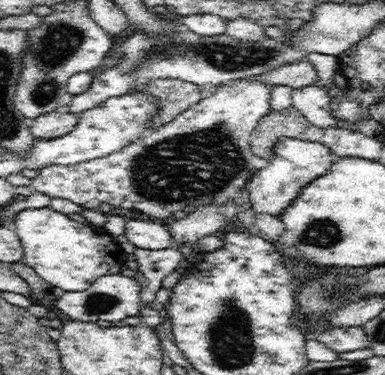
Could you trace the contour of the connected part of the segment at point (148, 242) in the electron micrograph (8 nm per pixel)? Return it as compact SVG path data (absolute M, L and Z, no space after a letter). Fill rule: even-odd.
M129 219L125 222L125 235L136 248L163 250L173 243L168 225L156 221Z

